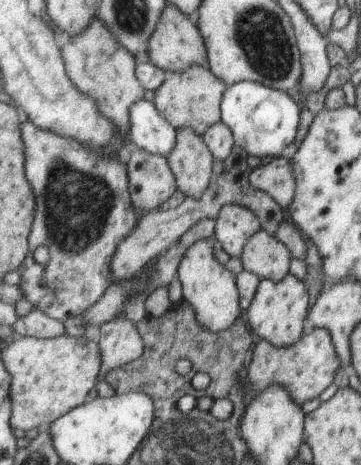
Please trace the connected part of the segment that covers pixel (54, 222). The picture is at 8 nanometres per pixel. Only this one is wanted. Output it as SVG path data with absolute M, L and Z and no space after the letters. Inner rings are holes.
M32 119L23 124L23 140L28 150L28 178L40 194L40 210L31 233L31 254L20 268L21 284L25 295L35 307L45 311L54 319L66 322L80 318L92 309L106 294L108 286L115 280L113 263L119 247L127 241L142 220L131 196L128 161L121 155L111 157L104 151L93 149L73 137L64 137L55 131L37 126ZM46 246L50 251L50 262L42 264L36 258L36 250Z

